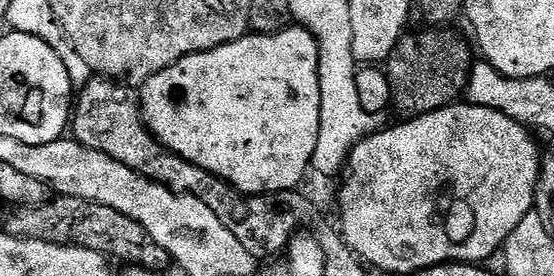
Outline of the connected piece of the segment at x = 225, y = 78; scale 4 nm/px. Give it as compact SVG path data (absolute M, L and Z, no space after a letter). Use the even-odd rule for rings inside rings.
M290 27L278 33L246 35L226 45L208 49L202 53L192 53L179 59L171 67L159 71L147 83L140 86L139 104L141 115L149 132L171 153L178 153L203 171L225 181L233 189L246 195L266 193L288 193L298 188L297 184L310 172L315 155L315 143L319 143L319 47L308 31L300 27Z

